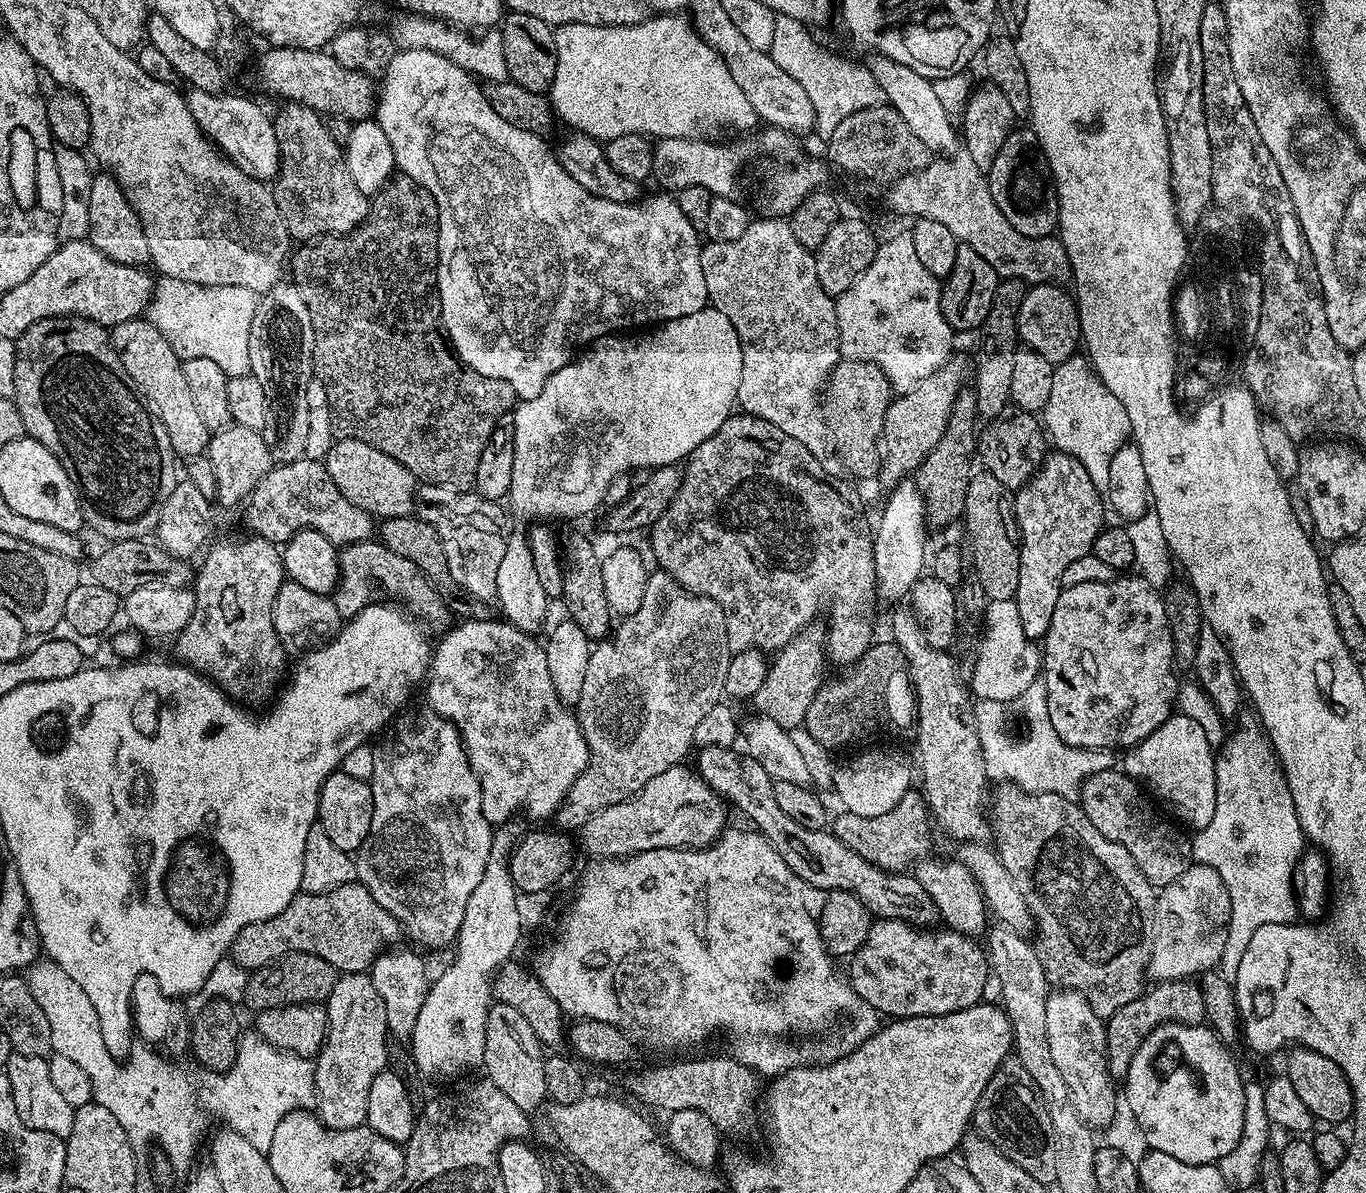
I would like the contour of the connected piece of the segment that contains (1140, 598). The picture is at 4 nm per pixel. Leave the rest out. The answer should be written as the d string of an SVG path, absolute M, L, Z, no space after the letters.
M1120 574L1110 582L1082 582L1082 586L1061 588L1060 597L1054 606L1054 614L1050 618L1050 630L1042 641L1042 679L1046 686L1046 702L1048 717L1062 742L1071 748L1090 748L1093 750L1131 750L1146 739L1162 722L1173 715L1172 703L1176 700L1176 672L1172 658L1172 639L1166 622L1163 595L1150 583L1137 574Z

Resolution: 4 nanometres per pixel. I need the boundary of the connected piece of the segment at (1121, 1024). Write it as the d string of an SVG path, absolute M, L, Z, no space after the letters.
M1164 980L1141 992L1134 1002L1126 1002L1122 1010L1106 1020L1108 1069L1113 1078L1123 1078L1142 1042L1159 1024L1204 1024L1204 1003L1199 983L1187 980Z

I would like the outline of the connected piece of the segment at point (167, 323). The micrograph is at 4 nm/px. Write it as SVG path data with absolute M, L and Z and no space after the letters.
M160 276L154 284L154 295L152 301L148 303L146 319L164 335L166 342L170 342L172 349L180 355L181 361L186 361L190 358L210 358L214 362L218 362L218 366L222 366L222 370L227 376L247 376L250 372L250 326L254 322L257 303L258 293L254 290L246 290L246 286L206 286L205 284L195 284L194 282L182 282L178 278L170 278L169 276Z

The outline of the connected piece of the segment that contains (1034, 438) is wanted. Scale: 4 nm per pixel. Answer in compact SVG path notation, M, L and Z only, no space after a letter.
M1015 406L987 421L978 432L978 460L983 471L994 474L998 482L1009 490L1019 490L1034 475L1046 455L1046 433L1041 421L1031 412Z

